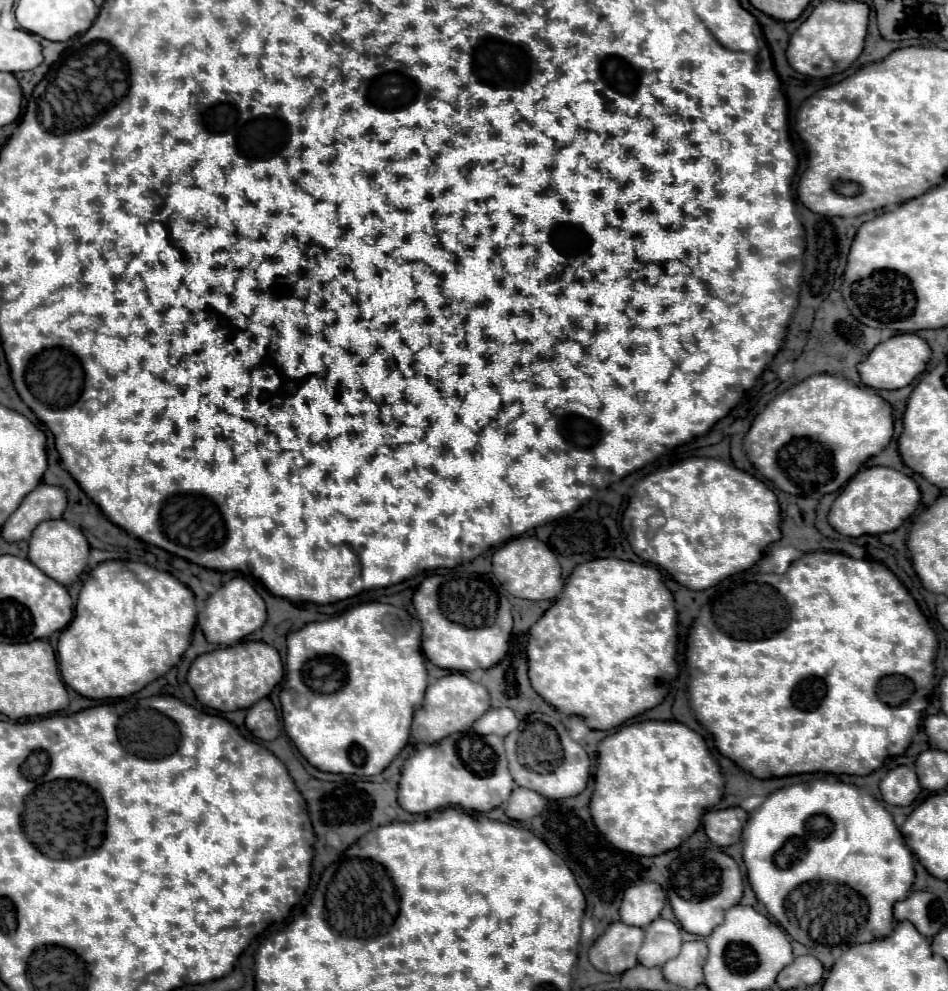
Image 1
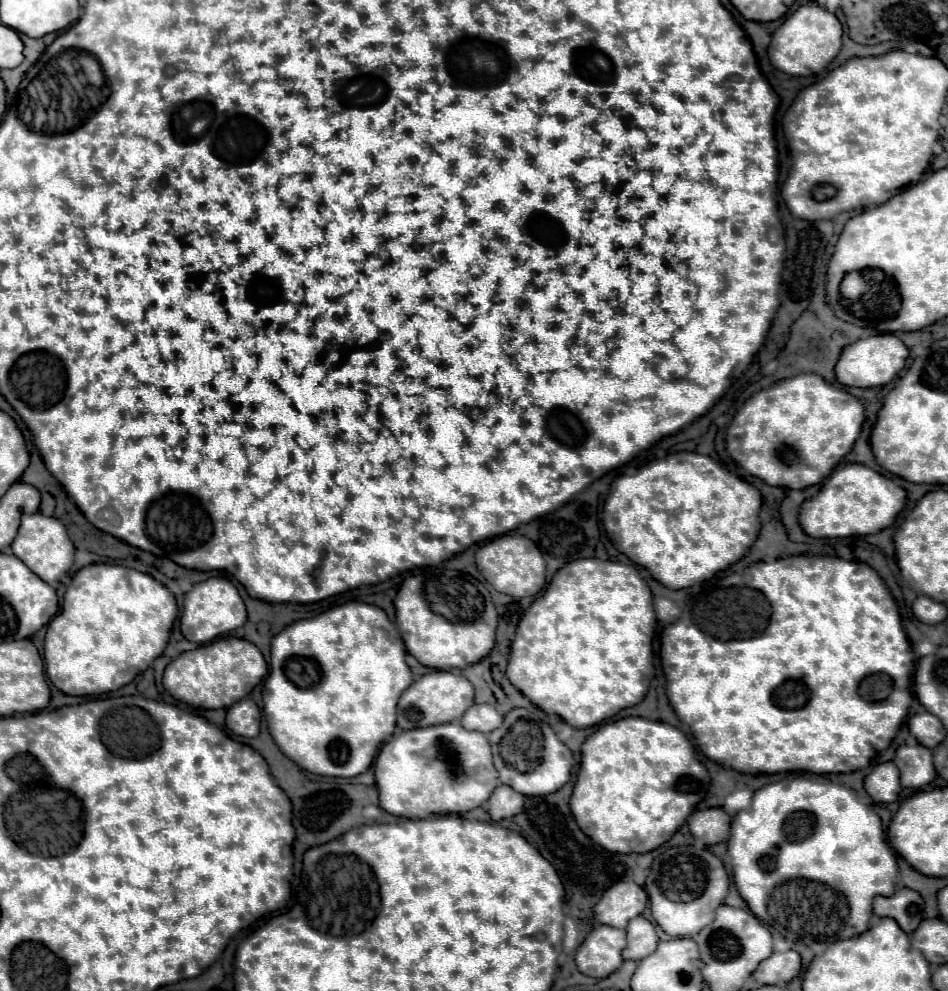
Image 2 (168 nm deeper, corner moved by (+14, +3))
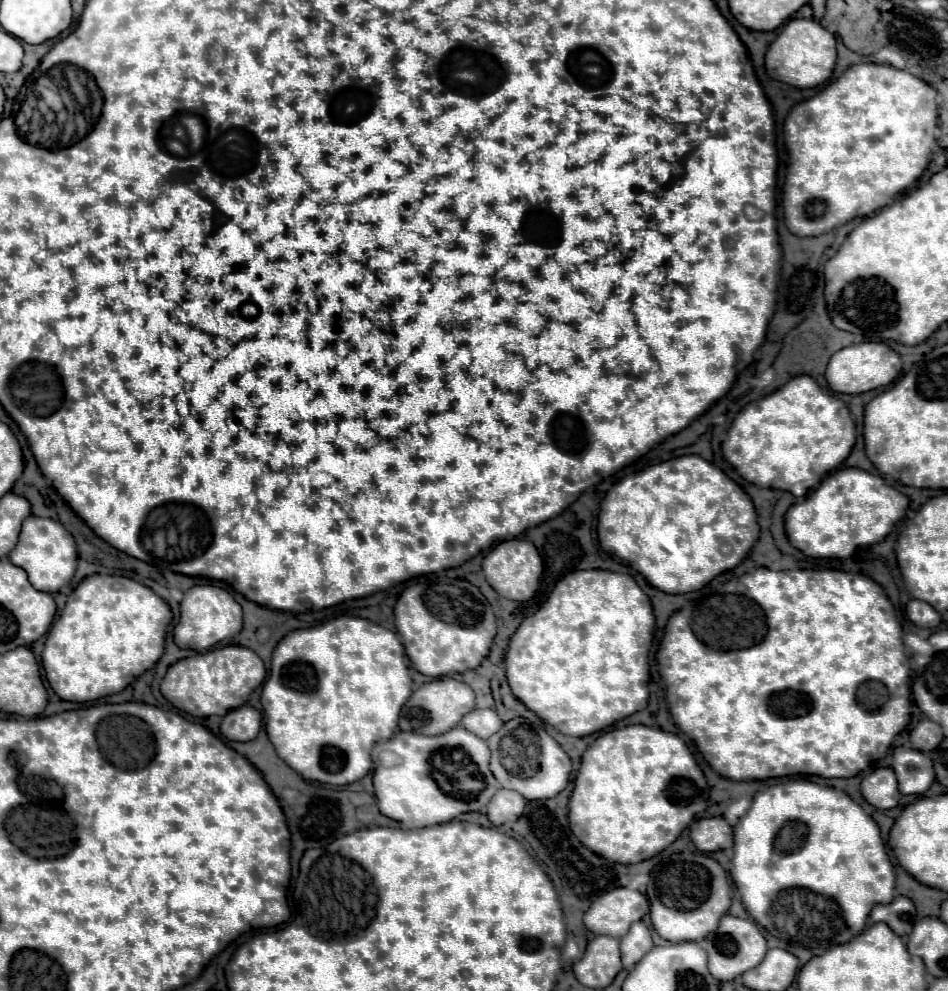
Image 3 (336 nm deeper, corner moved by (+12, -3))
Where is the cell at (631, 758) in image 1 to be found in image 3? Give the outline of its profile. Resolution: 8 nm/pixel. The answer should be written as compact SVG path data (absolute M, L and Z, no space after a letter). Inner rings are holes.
M626 725L602 733L582 755L582 765L574 781L574 801L570 797L570 829L594 853L616 863L640 863L662 853L692 823L696 813L708 805L708 783L694 761L688 745L674 733L648 727Z

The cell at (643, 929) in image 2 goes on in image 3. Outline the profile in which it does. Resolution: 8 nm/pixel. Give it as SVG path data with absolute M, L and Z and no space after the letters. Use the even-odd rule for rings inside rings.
M638 921L630 927L630 931L620 939L620 951L622 951L622 965L626 969L632 969L650 949L654 947L652 935L648 927Z

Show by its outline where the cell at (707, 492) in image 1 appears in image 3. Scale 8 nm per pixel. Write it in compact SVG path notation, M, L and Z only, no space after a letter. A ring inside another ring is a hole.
M684 455L684 457L676 457L676 459L670 459L670 461L664 461L664 463L658 463L654 467L648 467L632 477L626 477L624 481L616 483L608 493L606 497L602 499L602 505L600 505L600 515L598 515L598 541L602 545L602 549L606 549L606 552L618 557L621 561L626 563L634 571L642 573L648 583L664 593L690 593L690 591L698 591L702 589L704 585L708 585L714 577L718 577L720 573L736 567L748 553L750 549L754 547L754 543L758 541L758 533L760 533L760 527L758 527L758 521L756 521L756 509L752 505L752 499L746 495L746 491L734 483L728 475L724 475L724 471L716 465L712 465L710 461L702 459L700 455Z

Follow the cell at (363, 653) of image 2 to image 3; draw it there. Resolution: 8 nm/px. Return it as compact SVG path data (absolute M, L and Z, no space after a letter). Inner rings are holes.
M342 615L328 623L288 633L272 653L270 675L262 687L266 733L278 757L308 781L348 785L372 769L372 747L398 729L402 705L412 693L410 669L398 635L364 617Z

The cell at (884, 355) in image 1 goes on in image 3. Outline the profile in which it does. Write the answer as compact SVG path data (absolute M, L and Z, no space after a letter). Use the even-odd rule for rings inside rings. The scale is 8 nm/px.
M868 341L836 351L828 363L826 380L834 393L855 395L890 385L900 375L900 371L902 371L902 359L892 347Z

